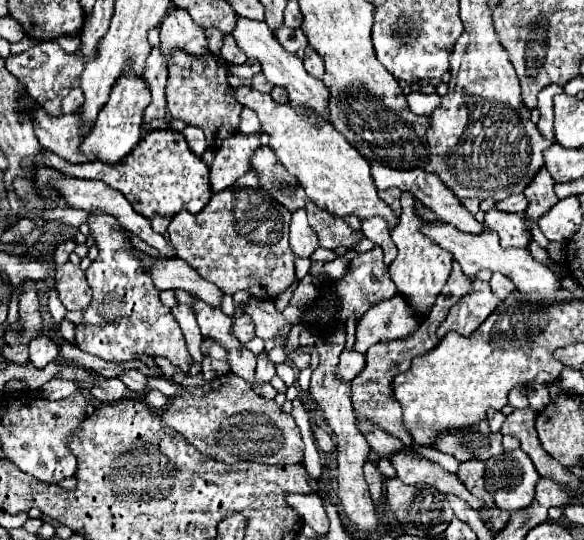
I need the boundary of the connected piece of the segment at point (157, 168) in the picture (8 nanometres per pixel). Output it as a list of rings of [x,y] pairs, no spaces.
[[[152,130],[152,134],[148,134],[148,138],[142,138],[140,146],[136,146],[136,150],[132,150],[132,154],[128,154],[128,158],[124,158],[124,162],[120,162],[116,170],[108,170],[108,166],[100,166],[100,162],[72,164],[64,158],[58,158],[50,150],[42,150],[40,156],[48,166],[68,176],[102,180],[108,186],[120,190],[128,198],[132,208],[150,220],[156,216],[172,218],[182,210],[196,214],[212,198],[208,164],[200,156],[196,156],[188,148],[186,138],[174,130]]]

